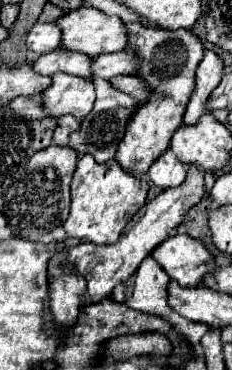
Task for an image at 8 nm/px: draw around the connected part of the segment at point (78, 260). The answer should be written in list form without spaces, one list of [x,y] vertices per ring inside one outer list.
[[[190,165],[184,183],[180,187],[164,189],[158,197],[154,197],[148,205],[144,205],[140,209],[140,213],[136,213],[136,217],[124,227],[124,231],[116,243],[94,245],[94,243],[86,241],[86,243],[78,243],[76,247],[72,247],[68,251],[66,267],[76,269],[88,281],[88,301],[90,303],[98,303],[98,301],[110,297],[112,289],[118,283],[128,281],[130,275],[138,269],[138,265],[144,261],[144,257],[148,257],[156,245],[166,241],[172,229],[182,225],[188,211],[194,205],[198,205],[198,201],[204,197],[204,191],[206,191],[204,175],[206,173],[202,173],[202,169],[198,165]]]

